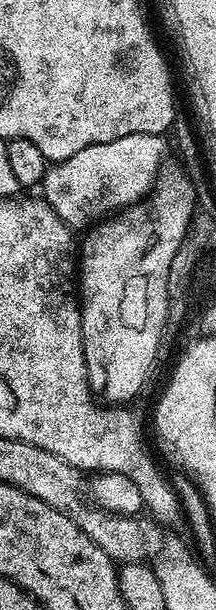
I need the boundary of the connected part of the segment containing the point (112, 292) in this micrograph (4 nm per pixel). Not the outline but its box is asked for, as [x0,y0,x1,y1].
[77,170,197,404]

